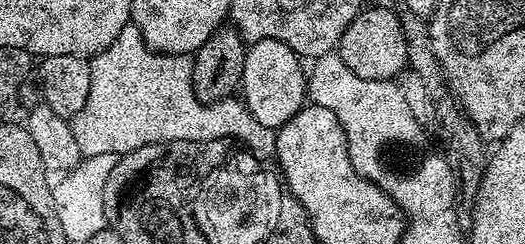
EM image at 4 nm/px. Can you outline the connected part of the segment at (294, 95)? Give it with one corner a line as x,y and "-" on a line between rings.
261,39
248,44
241,100
262,127
278,130
285,123
289,123
289,119
293,119
293,115
297,115
297,111
303,108
309,94
308,74
305,72
305,65
303,69
302,64
304,65
304,62
299,54
277,39

